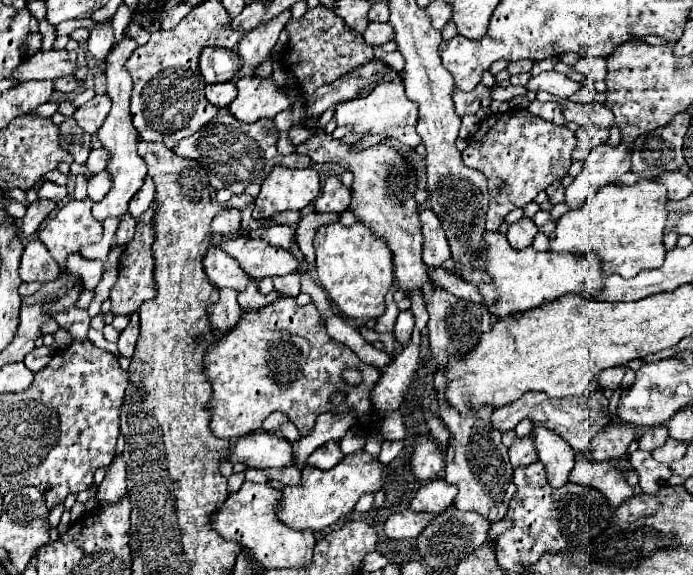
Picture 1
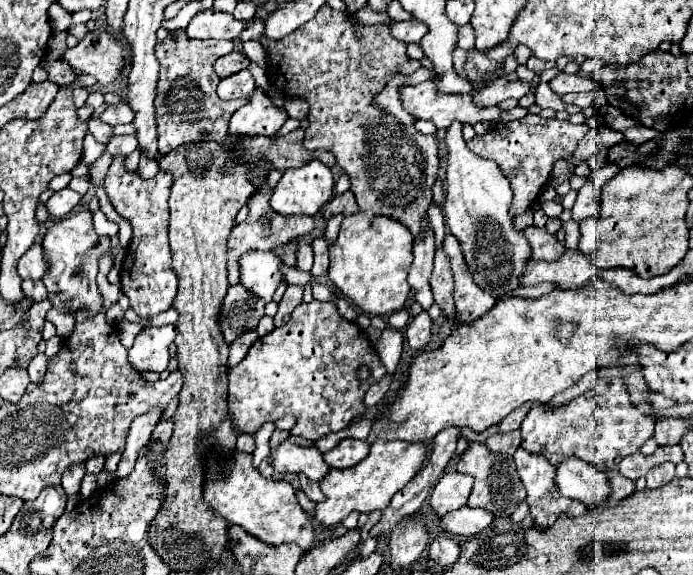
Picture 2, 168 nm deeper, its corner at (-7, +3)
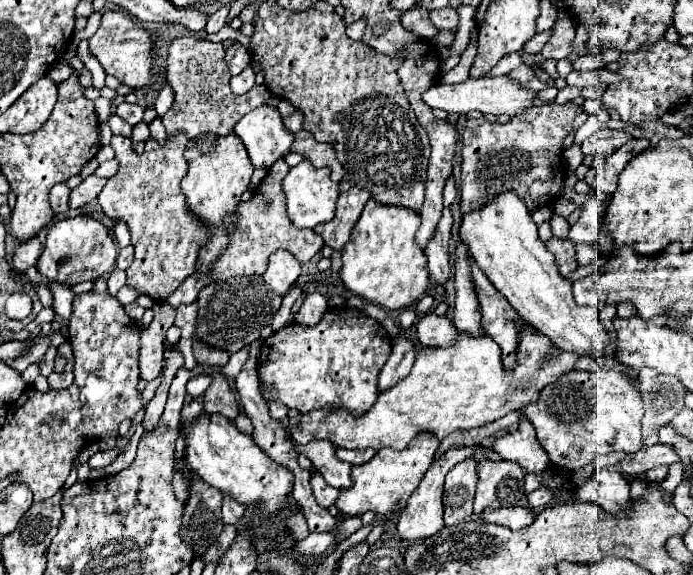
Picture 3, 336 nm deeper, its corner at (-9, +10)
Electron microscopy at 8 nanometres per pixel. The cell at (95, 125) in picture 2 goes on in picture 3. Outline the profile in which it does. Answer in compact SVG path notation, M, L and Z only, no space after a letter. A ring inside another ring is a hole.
M112 115L112 117L108 119L108 125L110 125L110 129L112 129L114 135L130 137L130 133L132 133L132 127L130 127L126 121L122 121L118 115Z

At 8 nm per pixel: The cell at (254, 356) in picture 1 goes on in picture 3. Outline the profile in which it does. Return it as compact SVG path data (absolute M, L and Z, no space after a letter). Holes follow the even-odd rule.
M338 307L328 309L320 323L308 327L300 323L290 323L280 331L274 331L268 341L262 343L260 349L260 365L258 365L258 381L260 393L266 403L282 401L288 409L298 409L300 413L310 413L314 409L348 409L350 415L364 415L378 397L378 373L388 361L392 349L392 341L386 329L364 315L354 307Z

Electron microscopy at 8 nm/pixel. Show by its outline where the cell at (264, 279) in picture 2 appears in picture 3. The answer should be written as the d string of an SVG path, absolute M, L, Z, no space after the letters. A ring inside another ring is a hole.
M278 249L278 253L270 255L266 275L262 275L262 279L270 285L270 289L274 293L278 293L280 297L288 293L288 289L296 283L298 277L300 277L298 259L290 257L290 253L286 253L282 249Z

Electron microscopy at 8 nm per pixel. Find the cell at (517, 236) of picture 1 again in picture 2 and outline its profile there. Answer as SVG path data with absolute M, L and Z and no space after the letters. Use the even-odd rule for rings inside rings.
M530 226L524 230L524 236L528 238L530 246L532 246L532 256L536 260L544 260L544 262L556 262L560 260L560 256L564 254L564 244L560 244L556 240L556 236L548 234L544 228L536 228L536 226Z

